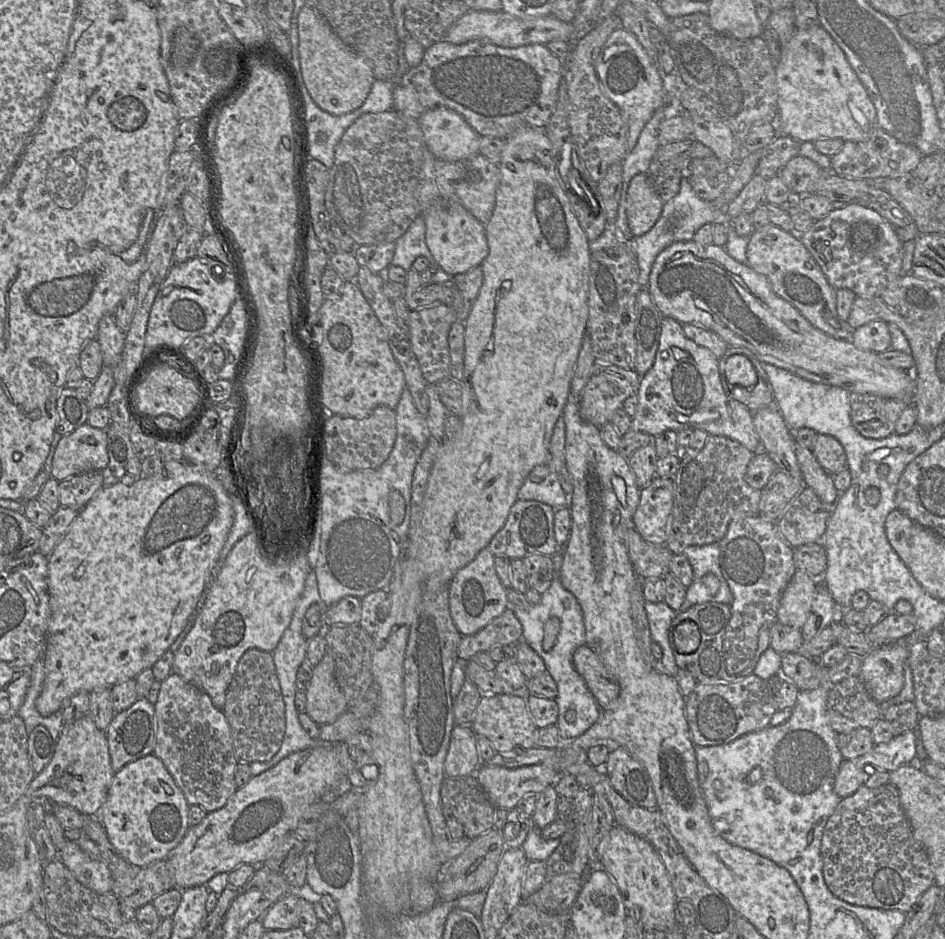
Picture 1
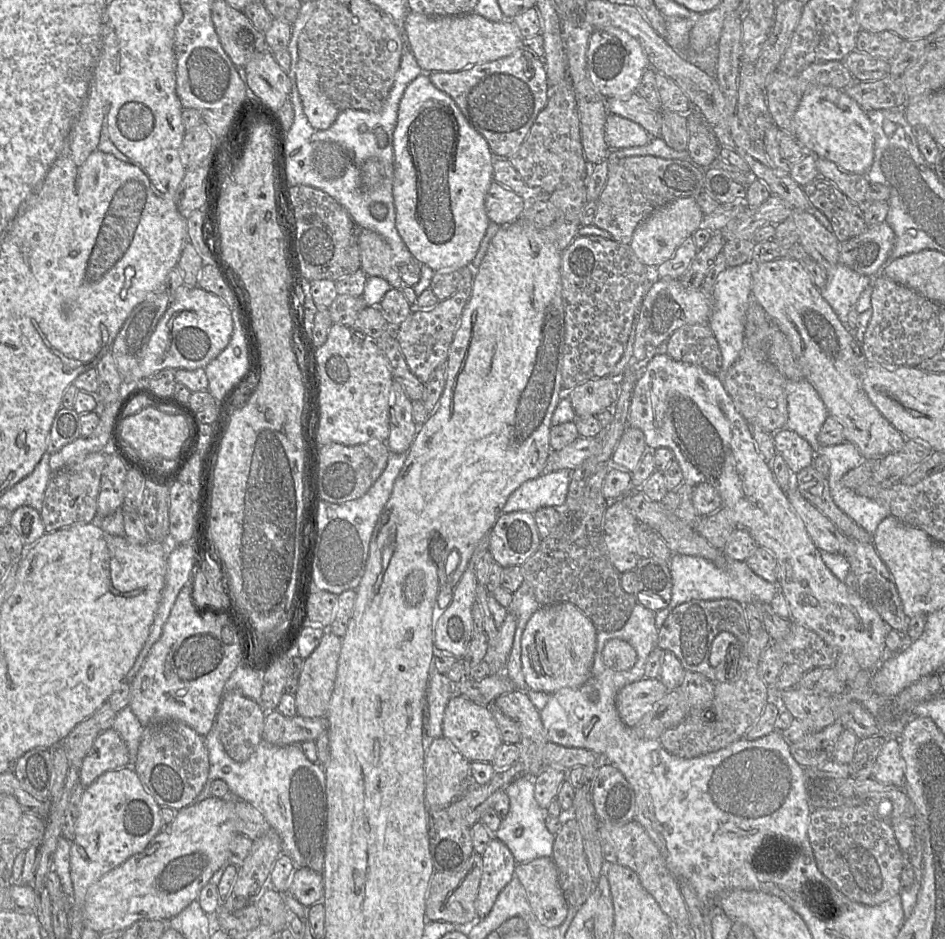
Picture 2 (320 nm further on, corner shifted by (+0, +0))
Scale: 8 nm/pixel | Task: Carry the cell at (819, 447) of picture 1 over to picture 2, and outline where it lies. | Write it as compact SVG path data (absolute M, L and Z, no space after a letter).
M782 428L773 434L776 452L782 456L793 474L813 464L815 451L796 432Z

